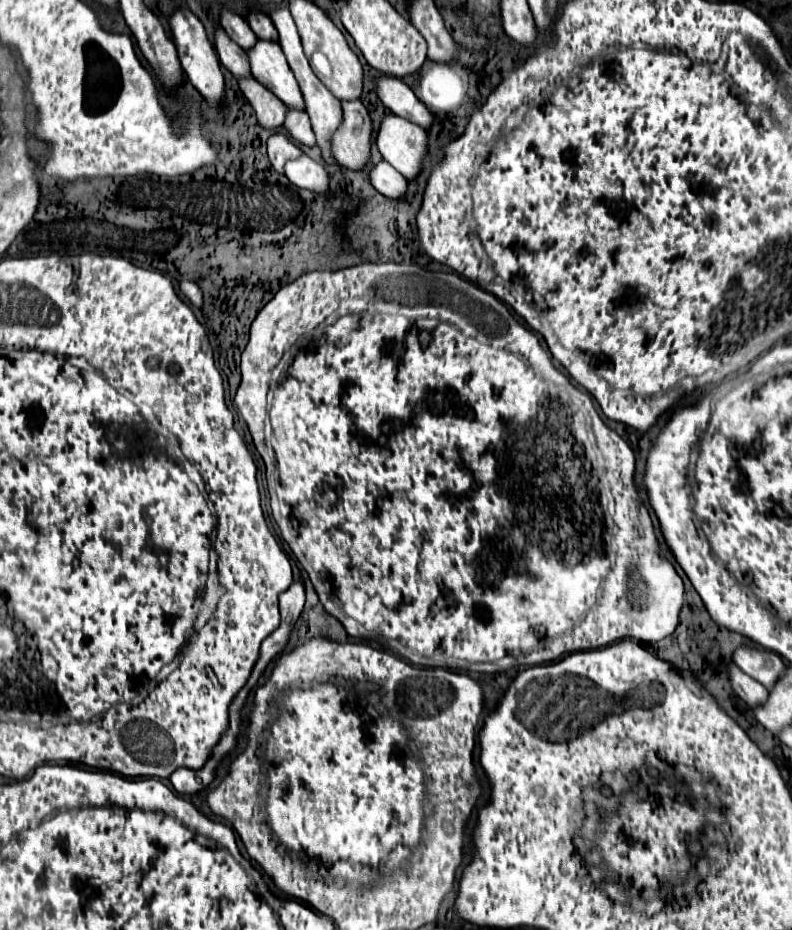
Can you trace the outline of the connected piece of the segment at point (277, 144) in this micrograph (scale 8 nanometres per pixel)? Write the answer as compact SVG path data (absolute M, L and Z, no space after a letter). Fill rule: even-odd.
M277 132L269 138L267 142L267 150L269 150L269 160L273 164L273 168L277 168L279 174L283 174L283 164L289 158L301 156L301 150L293 144L293 140L285 134L285 132Z

